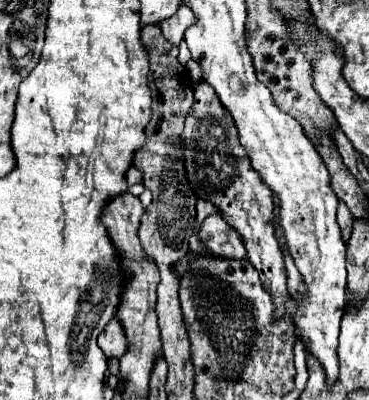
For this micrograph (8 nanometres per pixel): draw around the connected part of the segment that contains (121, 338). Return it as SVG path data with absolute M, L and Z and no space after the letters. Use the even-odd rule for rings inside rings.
M116 316L108 322L106 330L98 336L98 346L104 350L106 356L120 358L120 356L126 354L128 338L126 338L124 328L122 328L122 324L120 324L120 320Z

